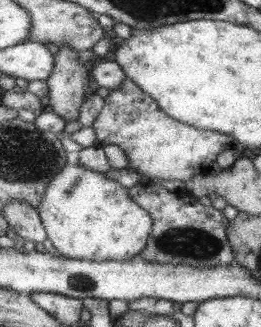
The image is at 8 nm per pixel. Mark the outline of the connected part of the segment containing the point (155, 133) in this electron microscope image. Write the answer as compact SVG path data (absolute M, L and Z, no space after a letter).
M125 77L115 90L109 91L109 96L104 100L103 111L92 124L98 145L119 146L128 156L128 168L149 178L151 182L154 178L185 182L196 174L206 172L219 152L237 146L237 139L227 134L189 126L171 118L155 99L130 78Z

